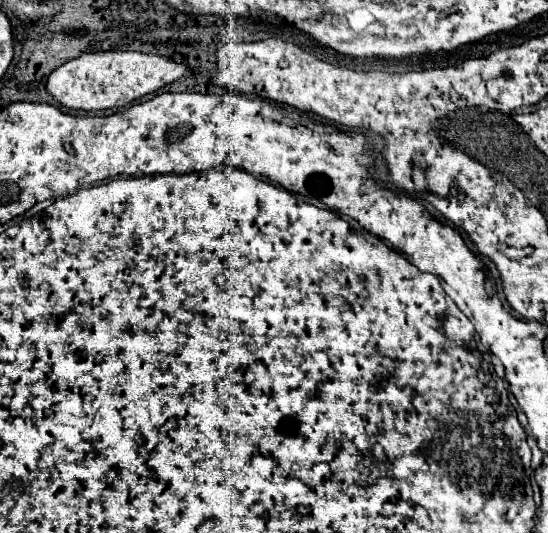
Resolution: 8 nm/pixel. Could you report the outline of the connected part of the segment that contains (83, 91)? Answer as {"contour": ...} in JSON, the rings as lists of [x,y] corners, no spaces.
{"contour":[[[88,52],[58,66],[46,82],[46,90],[66,108],[72,110],[110,110],[132,104],[134,100],[154,94],[160,88],[188,74],[184,64],[176,64],[156,54],[140,52]]]}

